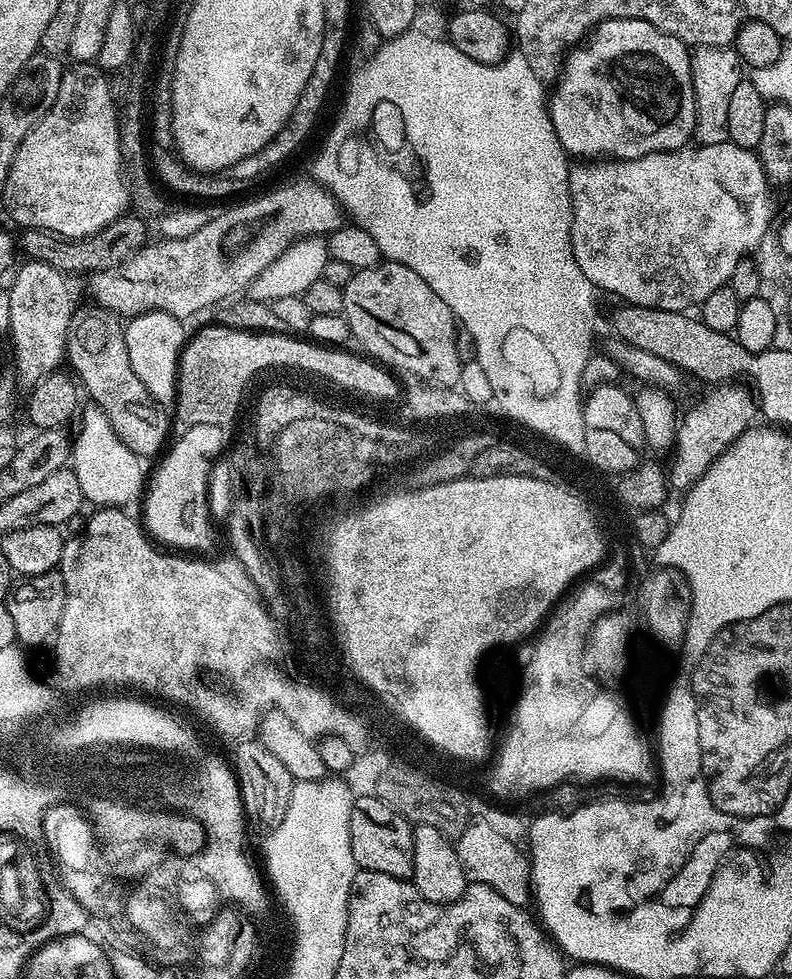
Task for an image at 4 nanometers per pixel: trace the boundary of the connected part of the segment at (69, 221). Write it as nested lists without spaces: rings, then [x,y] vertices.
[[[76,62],[71,66],[60,79],[54,106],[22,138],[2,196],[13,222],[20,224],[21,229],[39,228],[65,241],[80,242],[86,238],[83,236],[95,237],[109,225],[115,225],[125,215],[130,201],[129,185],[121,173],[118,122],[109,77],[92,62]]]

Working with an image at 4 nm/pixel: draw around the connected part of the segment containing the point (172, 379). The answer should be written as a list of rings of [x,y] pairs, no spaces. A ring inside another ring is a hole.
[[[144,312],[140,316],[131,317],[124,329],[126,350],[130,354],[130,366],[134,374],[146,386],[146,390],[154,397],[161,409],[173,407],[176,399],[176,373],[180,362],[180,354],[186,343],[184,328],[177,317],[165,312]]]

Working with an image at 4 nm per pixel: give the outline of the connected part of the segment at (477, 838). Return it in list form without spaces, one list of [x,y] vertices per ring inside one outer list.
[[[486,820],[471,822],[461,842],[455,842],[458,862],[462,862],[462,870],[469,881],[482,886],[490,886],[490,890],[498,890],[506,902],[524,908],[530,900],[530,860],[525,849],[510,838],[502,838],[497,831],[487,826]]]

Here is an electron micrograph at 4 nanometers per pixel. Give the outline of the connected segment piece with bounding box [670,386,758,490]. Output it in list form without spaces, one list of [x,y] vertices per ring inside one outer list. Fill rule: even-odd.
[[[716,386],[705,400],[700,400],[688,413],[683,413],[682,419],[676,425],[676,438],[674,441],[674,453],[676,457],[672,460],[672,472],[670,468],[670,484],[673,489],[681,488],[687,490],[696,481],[706,474],[706,470],[717,458],[738,439],[743,432],[753,427],[758,420],[758,404],[754,399],[753,393],[744,388],[732,388],[736,386]]]

